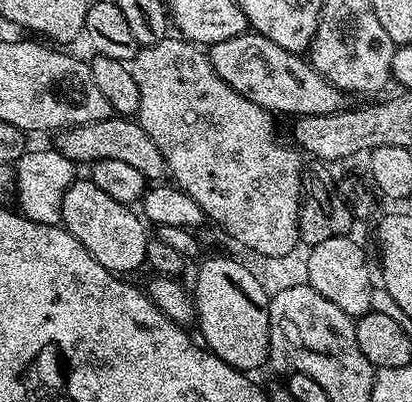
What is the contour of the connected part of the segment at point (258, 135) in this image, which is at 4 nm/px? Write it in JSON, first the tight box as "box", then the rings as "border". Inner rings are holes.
{"box":[131,36,303,257],"border":[[[166,36],[159,44],[140,47],[131,69],[135,84],[139,84],[136,121],[141,123],[143,132],[155,140],[155,148],[163,152],[172,185],[187,192],[187,196],[203,208],[210,223],[221,226],[217,228],[230,234],[246,249],[265,257],[284,256],[290,252],[301,241],[299,212],[303,158],[288,141],[277,139],[278,119],[221,79],[208,53],[200,45],[180,36]]]}

